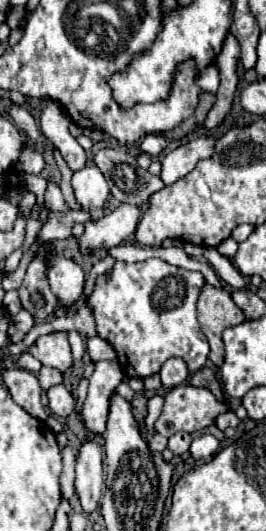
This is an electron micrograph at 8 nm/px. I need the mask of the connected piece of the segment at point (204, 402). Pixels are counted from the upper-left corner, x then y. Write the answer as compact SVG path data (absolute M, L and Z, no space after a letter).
M180 384L166 394L162 414L154 428L162 436L172 436L180 430L196 432L214 424L216 416L226 410L226 404L216 400L210 390Z

